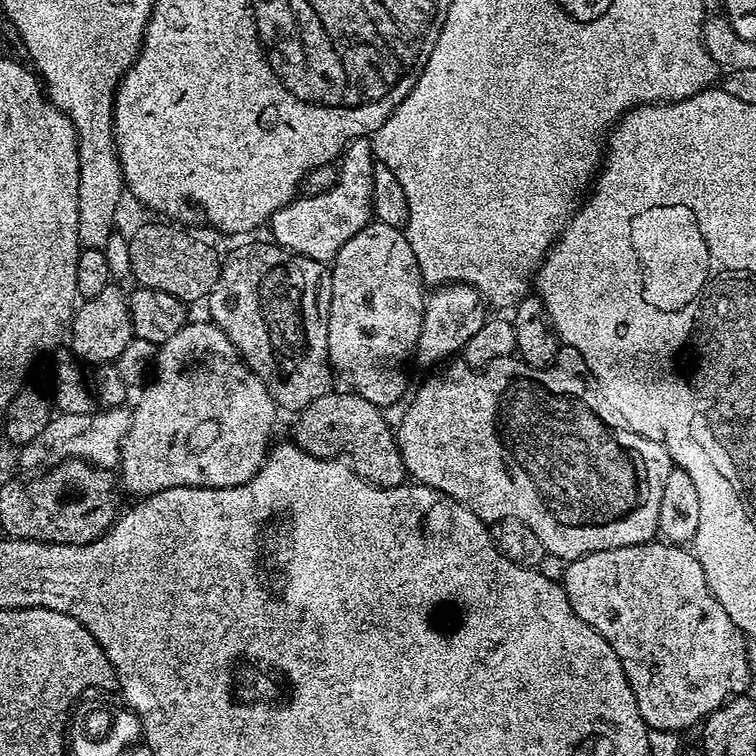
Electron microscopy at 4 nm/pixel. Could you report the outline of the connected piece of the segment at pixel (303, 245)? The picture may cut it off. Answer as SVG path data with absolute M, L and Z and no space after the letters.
M371 139L350 141L338 161L336 184L322 194L301 195L273 214L271 239L280 247L306 258L325 262L335 260L338 250L373 219L374 166L377 162L372 154Z

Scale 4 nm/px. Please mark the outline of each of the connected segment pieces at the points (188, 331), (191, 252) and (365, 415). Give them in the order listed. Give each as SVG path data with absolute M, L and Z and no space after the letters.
M211 322L184 324L182 330L178 330L178 334L174 334L174 338L170 338L164 344L159 345L154 359L154 370L155 368L156 380L149 382L148 389L140 396L140 401L134 404L130 430L124 440L120 442L120 457L118 459L120 474L118 473L118 480L121 485L124 483L125 490L132 495L132 498L143 498L171 488L233 488L252 480L256 471L264 464L265 456L268 455L270 441L273 439L273 437L271 438L272 427L276 424L278 409L264 383L249 370L244 359L238 354L238 350L230 342L230 338L226 338L224 331Z
M175 223L144 224L127 237L129 244L131 279L142 288L162 294L174 294L185 302L203 301L214 290L220 277L221 253L216 253L212 244L207 244L192 232L175 228Z
M333 390L316 399L310 406L301 409L297 415L297 422L294 428L293 441L299 445L304 452L314 457L322 457L324 460L343 459L352 472L376 488L397 488L405 483L407 472L401 462L400 454L396 446L395 431L384 418L385 413L372 402L366 401L356 392L351 390Z

